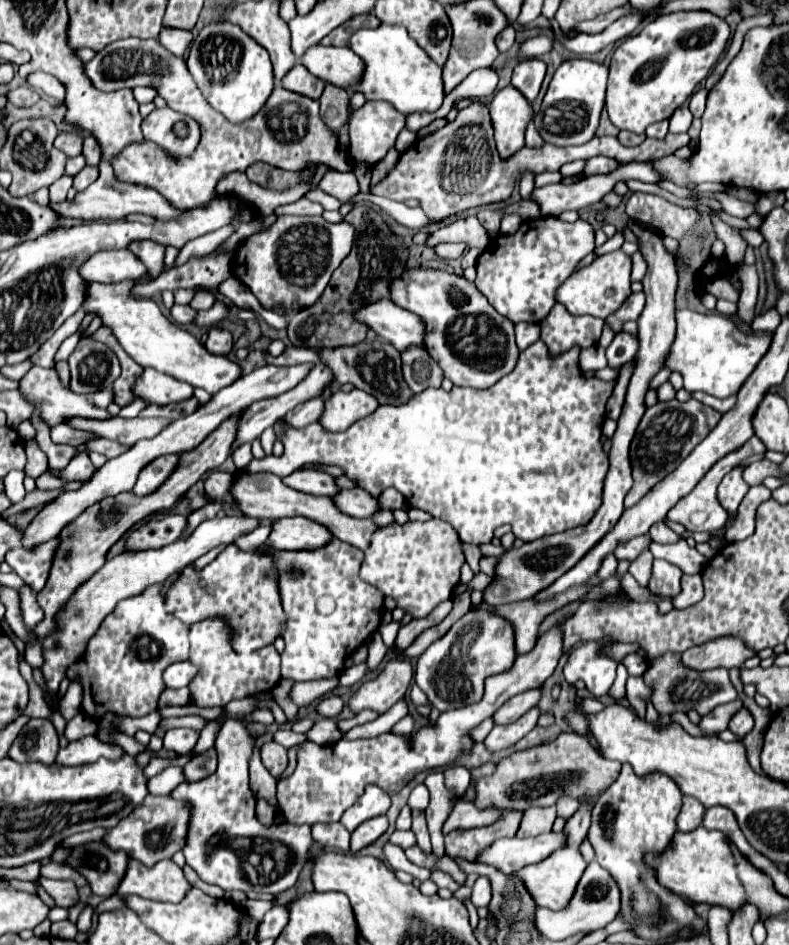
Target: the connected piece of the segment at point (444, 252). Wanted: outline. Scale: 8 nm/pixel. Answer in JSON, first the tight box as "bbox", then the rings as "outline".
{"bbox":[434,242,467,259],"outline":[[[463,242],[459,243],[441,243],[434,247],[435,253],[444,259],[457,259],[462,255],[467,247]]]}

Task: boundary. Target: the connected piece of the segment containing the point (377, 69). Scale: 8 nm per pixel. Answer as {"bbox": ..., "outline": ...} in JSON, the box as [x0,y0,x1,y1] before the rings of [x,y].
{"bbox":[350,24,444,116],"outline":[[[380,24],[376,30],[358,30],[350,38],[350,48],[364,60],[366,72],[360,84],[352,90],[364,92],[366,100],[388,100],[394,104],[396,110],[410,116],[414,112],[436,112],[444,102],[444,80],[442,80],[442,66],[438,66],[416,42],[408,36],[404,26],[386,26]]]}

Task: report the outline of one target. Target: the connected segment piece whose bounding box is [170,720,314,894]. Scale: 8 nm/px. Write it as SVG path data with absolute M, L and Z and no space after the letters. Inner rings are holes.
M226 720L216 732L214 740L214 748L218 752L216 772L200 782L182 782L170 792L170 796L174 800L184 802L190 810L186 844L182 852L186 856L186 864L190 864L204 882L216 884L222 890L280 894L296 884L300 870L310 860L310 850L314 846L312 828L308 824L302 826L280 824L266 828L256 820L254 814L256 798L252 794L250 800L250 786L248 786L248 766L254 746L256 738L246 730L242 722ZM238 838L258 840L256 848L258 866L254 868L242 866L246 850L228 846L228 842L234 842ZM262 840L264 844L260 846Z

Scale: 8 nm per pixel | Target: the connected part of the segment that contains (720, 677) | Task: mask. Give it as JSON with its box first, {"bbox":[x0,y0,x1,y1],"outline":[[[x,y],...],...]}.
{"bbox":[644,654,738,714],"outline":[[[668,654],[666,658],[658,658],[648,664],[648,670],[644,672],[644,680],[648,686],[654,688],[652,694],[652,704],[660,714],[670,714],[670,712],[688,712],[688,710],[698,710],[698,714],[708,714],[714,710],[714,706],[728,704],[738,698],[736,688],[732,682],[728,684],[728,670],[726,668],[714,668],[706,672],[692,672],[682,666],[680,654]]]}

